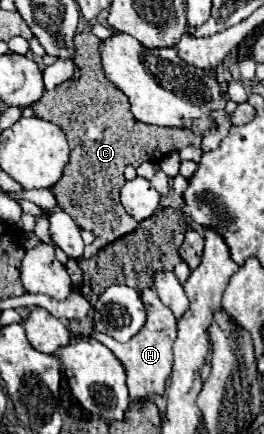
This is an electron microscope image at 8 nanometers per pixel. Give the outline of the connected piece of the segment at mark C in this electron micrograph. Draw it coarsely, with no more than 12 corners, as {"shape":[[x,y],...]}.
{"shape":[[82,30],[74,76],[34,104],[70,162],[58,206],[96,240],[136,230],[124,168],[160,164],[200,138],[138,122]]}

